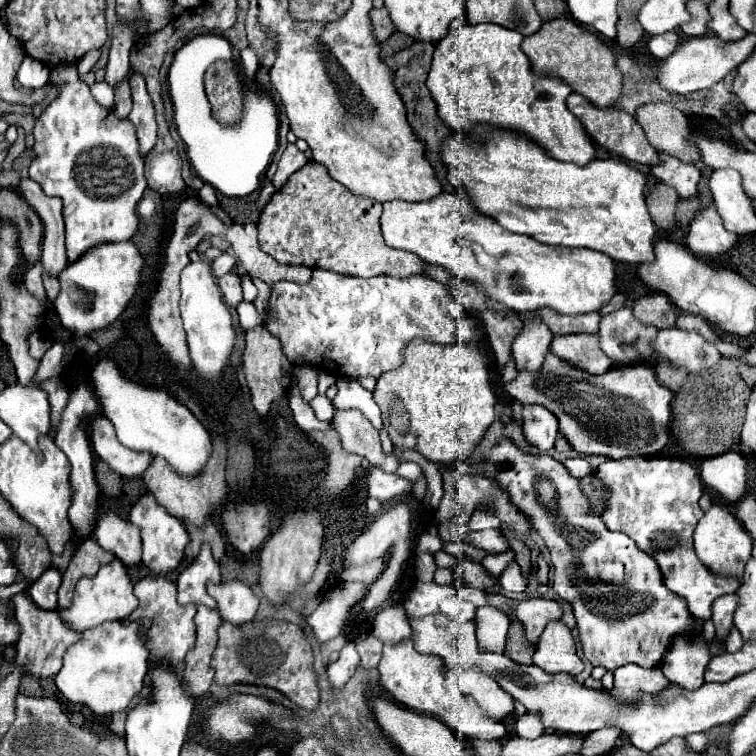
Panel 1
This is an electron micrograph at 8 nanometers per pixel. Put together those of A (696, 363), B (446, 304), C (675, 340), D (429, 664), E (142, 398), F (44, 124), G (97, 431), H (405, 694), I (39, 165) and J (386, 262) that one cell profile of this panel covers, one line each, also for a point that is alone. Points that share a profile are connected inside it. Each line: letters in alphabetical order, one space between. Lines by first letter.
A C
B
D H
E
F I
G
J

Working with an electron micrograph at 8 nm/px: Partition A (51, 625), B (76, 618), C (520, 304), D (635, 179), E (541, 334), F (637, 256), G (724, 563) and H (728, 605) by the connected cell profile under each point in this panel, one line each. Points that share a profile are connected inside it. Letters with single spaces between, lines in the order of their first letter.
A
B
C
D F
E
G
H

